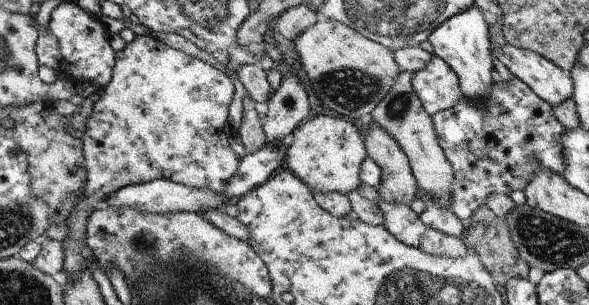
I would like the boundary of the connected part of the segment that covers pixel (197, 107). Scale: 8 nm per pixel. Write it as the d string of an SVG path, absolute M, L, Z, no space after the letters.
M147 34L145 36L135 36L133 41L126 43L126 47L123 50L115 52L115 67L113 68L111 81L102 89L100 99L94 103L93 112L86 121L85 136L81 138L83 141L83 151L85 157L85 167L87 171L87 179L85 186L85 193L83 193L83 201L79 201L78 205L75 205L75 209L70 211L67 217L69 221L69 233L67 237L63 239L63 253L65 253L65 259L63 259L63 273L67 275L67 281L73 281L83 269L86 269L85 259L83 258L81 249L83 245L88 243L85 237L85 229L87 227L87 219L89 215L95 210L105 209L107 205L107 197L126 185L142 184L145 182L153 181L159 178L165 178L174 181L178 184L186 185L187 187L197 187L197 189L211 189L213 193L223 193L225 191L225 185L235 173L240 164L240 156L235 154L235 151L229 146L229 133L231 133L231 127L229 127L229 119L227 119L229 113L229 105L233 101L233 94L235 93L235 87L231 78L219 69L205 63L197 57L187 55L183 51L176 50L167 46L165 43L156 39L155 36Z

